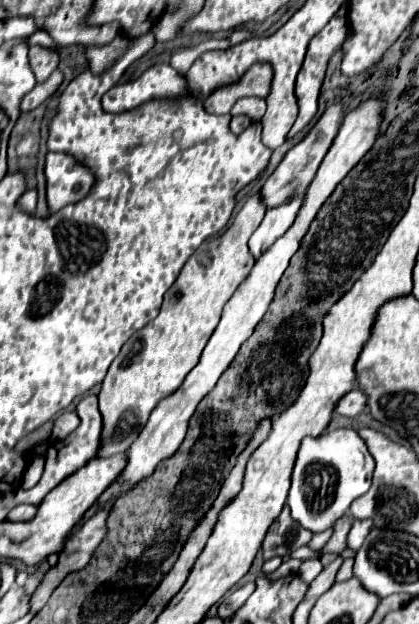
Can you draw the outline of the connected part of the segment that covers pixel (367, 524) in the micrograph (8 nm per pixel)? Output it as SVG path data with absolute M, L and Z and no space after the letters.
M355 520L353 526L351 526L351 532L349 532L349 536L347 536L349 548L359 550L371 528L373 528L373 522L371 522L371 520Z

